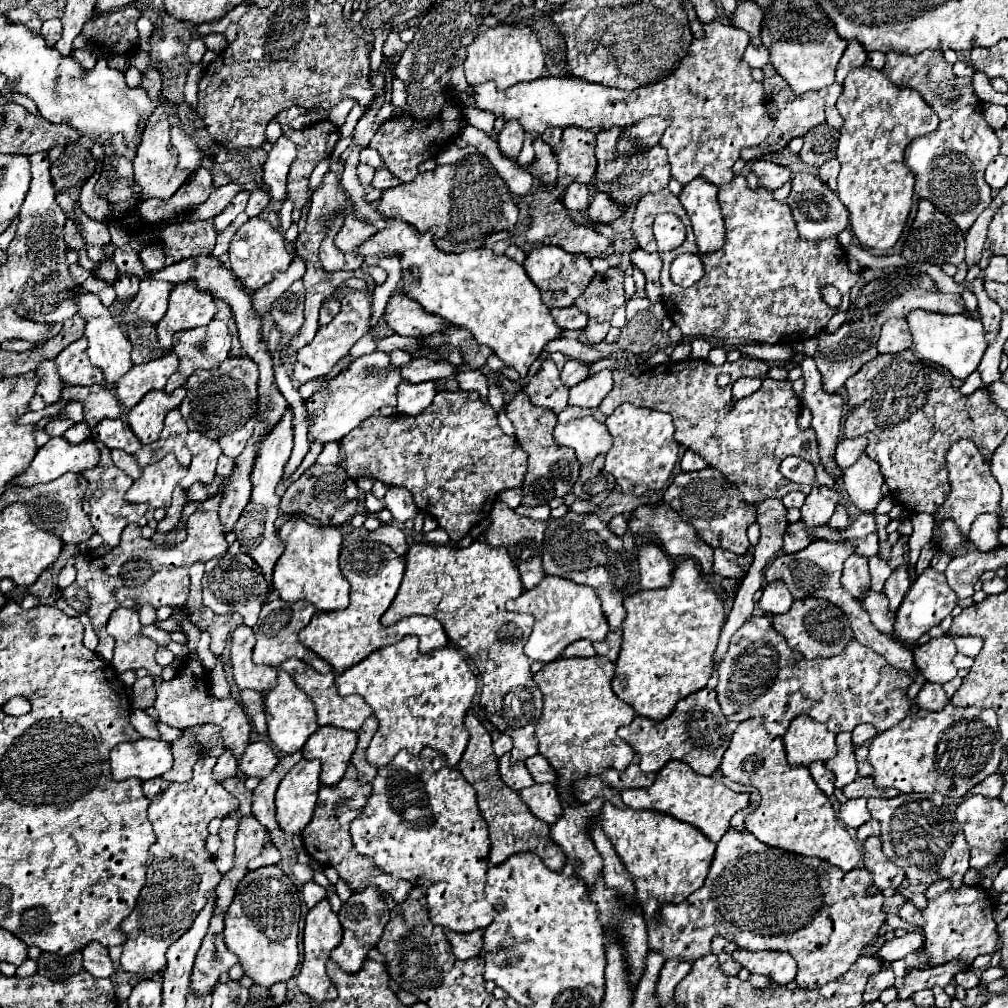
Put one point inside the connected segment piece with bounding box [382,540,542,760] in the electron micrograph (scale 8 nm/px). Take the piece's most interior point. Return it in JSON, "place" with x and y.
{"place":[465,588]}

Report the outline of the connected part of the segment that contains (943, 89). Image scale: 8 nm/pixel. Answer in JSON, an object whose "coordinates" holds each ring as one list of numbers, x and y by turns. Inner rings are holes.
{"coordinates":[[924,50,914,56,888,52,882,72,896,86,908,86,920,92,924,102,938,112,938,130,910,142,904,162,916,176,916,196,930,200,966,232,992,202,992,188,984,182,984,170,1000,148,996,132,982,116,982,102,972,88,972,78,956,76,952,64,948,64,938,50],[952,152,966,158,952,158]]}

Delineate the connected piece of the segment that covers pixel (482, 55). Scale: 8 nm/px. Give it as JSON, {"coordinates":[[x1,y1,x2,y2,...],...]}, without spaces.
{"coordinates":[[500,24,496,28,488,28,466,50,468,58,464,62,464,72,468,86,478,86,494,80,498,84,498,90,506,90,518,82,540,78,544,70,544,52,538,38,530,28,520,24]]}

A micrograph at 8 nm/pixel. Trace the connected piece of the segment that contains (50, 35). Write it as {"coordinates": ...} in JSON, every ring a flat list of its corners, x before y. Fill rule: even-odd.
{"coordinates":[[46,20,42,25,40,35,44,38,48,47,53,47,56,40,60,38,60,32,62,32,60,20]]}

